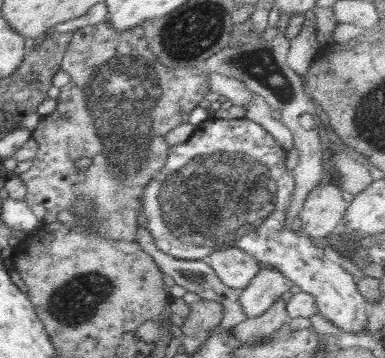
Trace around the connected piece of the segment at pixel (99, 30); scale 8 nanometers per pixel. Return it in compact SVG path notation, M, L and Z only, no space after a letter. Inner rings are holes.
M103 22L99 25L90 25L82 29L78 29L73 33L72 38L67 46L61 62L61 71L65 71L70 75L70 81L66 86L61 87L61 94L59 95L56 109L49 115L45 115L44 119L40 119L38 127L32 131L31 138L38 143L38 151L35 158L32 160L33 165L29 170L18 175L22 179L22 183L26 185L27 192L24 201L27 204L42 205L46 209L49 217L56 216L60 211L70 211L74 209L74 203L80 199L88 199L90 207L92 207L92 220L90 227L92 231L100 231L98 235L104 239L112 239L112 241L138 241L138 215L143 211L143 204L141 203L142 193L146 189L146 184L158 176L160 170L165 166L168 157L169 146L165 141L165 136L180 125L189 123L189 115L192 109L204 99L204 95L210 91L210 82L208 82L209 75L205 71L196 68L183 68L183 69L169 69L160 64L160 61L151 53L147 47L148 43L145 41L145 32L141 29L140 25L118 34L111 27L109 22ZM88 157L92 163L84 171L76 168L76 161Z

